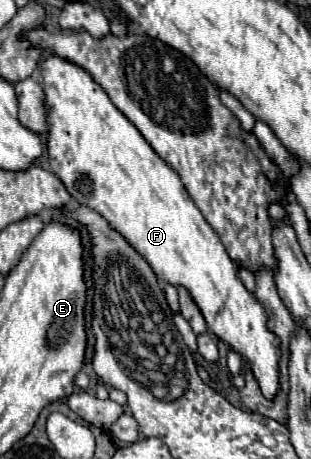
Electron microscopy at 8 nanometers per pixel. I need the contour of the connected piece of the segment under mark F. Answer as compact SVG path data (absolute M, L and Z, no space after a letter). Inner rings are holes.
M49 55L45 61L41 61L41 77L45 93L43 105L49 125L47 155L51 171L65 183L71 197L75 197L81 205L101 213L111 223L111 227L117 229L147 259L163 283L173 283L175 287L183 285L189 289L191 297L207 319L209 331L213 331L251 365L263 395L267 399L275 397L279 389L279 339L267 329L267 315L263 307L257 303L255 295L249 293L237 279L235 263L227 255L213 227L205 221L189 197L179 175L153 151L139 129L111 103L103 87L97 85L83 67L69 63L63 57Z

